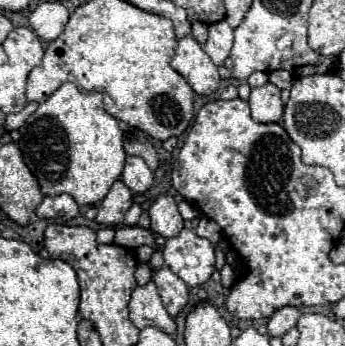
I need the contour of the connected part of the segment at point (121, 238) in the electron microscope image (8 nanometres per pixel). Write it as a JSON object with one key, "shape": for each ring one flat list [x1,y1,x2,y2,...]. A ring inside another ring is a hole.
{"shape":[[122,226,122,228,118,228,114,242,116,242,118,246,130,248,130,250,136,250,136,248,142,246,142,244,148,244,148,246,152,246,152,248,156,246,152,232,146,230,146,228,142,228,142,226,132,226,132,228]]}

